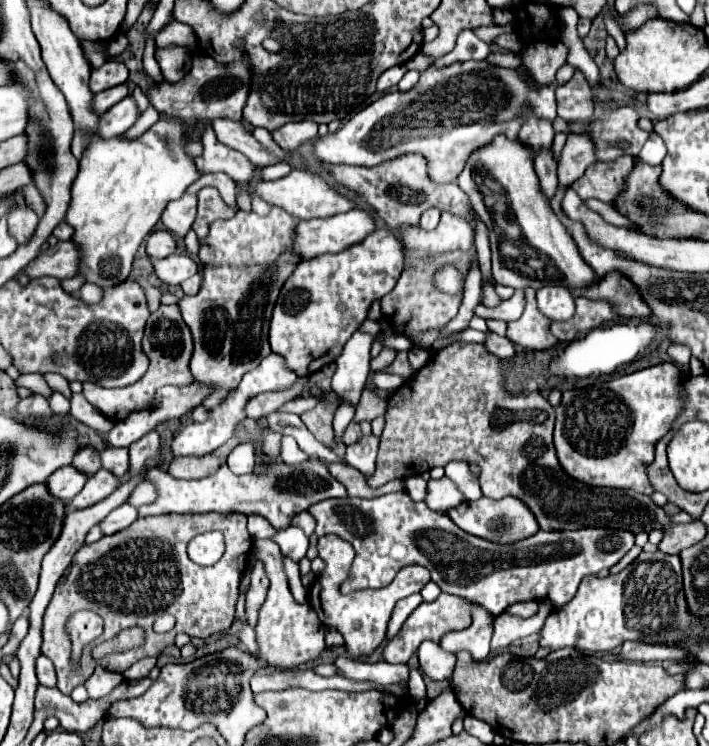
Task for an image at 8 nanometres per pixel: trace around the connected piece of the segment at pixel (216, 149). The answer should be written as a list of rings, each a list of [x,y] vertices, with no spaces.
[[[204,120],[204,132],[202,132],[202,146],[204,152],[202,156],[196,158],[196,166],[208,174],[208,172],[224,172],[232,176],[236,182],[248,182],[250,176],[254,174],[254,164],[242,156],[240,152],[220,144],[216,140],[216,134],[212,130],[212,122]]]

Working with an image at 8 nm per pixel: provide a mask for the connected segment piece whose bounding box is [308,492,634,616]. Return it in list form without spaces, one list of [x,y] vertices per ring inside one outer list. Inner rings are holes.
[[[406,492],[384,494],[380,498],[362,500],[362,498],[330,498],[314,504],[308,510],[316,518],[316,534],[338,534],[342,540],[350,542],[356,550],[348,580],[342,586],[344,594],[368,588],[382,588],[394,580],[398,570],[408,564],[420,564],[430,570],[432,582],[436,582],[442,592],[466,598],[468,602],[484,606],[488,612],[498,616],[514,602],[540,600],[546,598],[554,606],[570,602],[588,574],[598,574],[604,568],[612,568],[622,560],[622,556],[634,546],[634,534],[628,530],[610,530],[610,528],[582,528],[582,530],[562,530],[562,532],[544,532],[538,530],[534,536],[518,540],[514,544],[490,542],[460,530],[446,514],[430,510],[424,502],[414,502]]]

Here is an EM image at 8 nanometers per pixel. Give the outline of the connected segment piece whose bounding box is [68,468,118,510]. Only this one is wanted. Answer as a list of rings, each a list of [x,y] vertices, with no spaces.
[[[102,468],[102,470],[98,470],[98,472],[86,482],[86,486],[82,488],[82,492],[68,502],[68,508],[70,508],[70,510],[76,510],[76,508],[92,506],[92,504],[104,500],[106,496],[110,496],[110,494],[114,492],[114,488],[118,488],[118,478],[116,478],[112,472],[106,472],[106,470]]]

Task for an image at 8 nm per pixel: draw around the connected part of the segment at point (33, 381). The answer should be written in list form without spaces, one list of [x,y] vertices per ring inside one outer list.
[[[22,374],[15,381],[15,384],[16,386],[26,387],[34,393],[42,394],[42,396],[48,399],[52,393],[52,390],[46,384],[46,381],[41,379],[44,378],[40,374]]]

